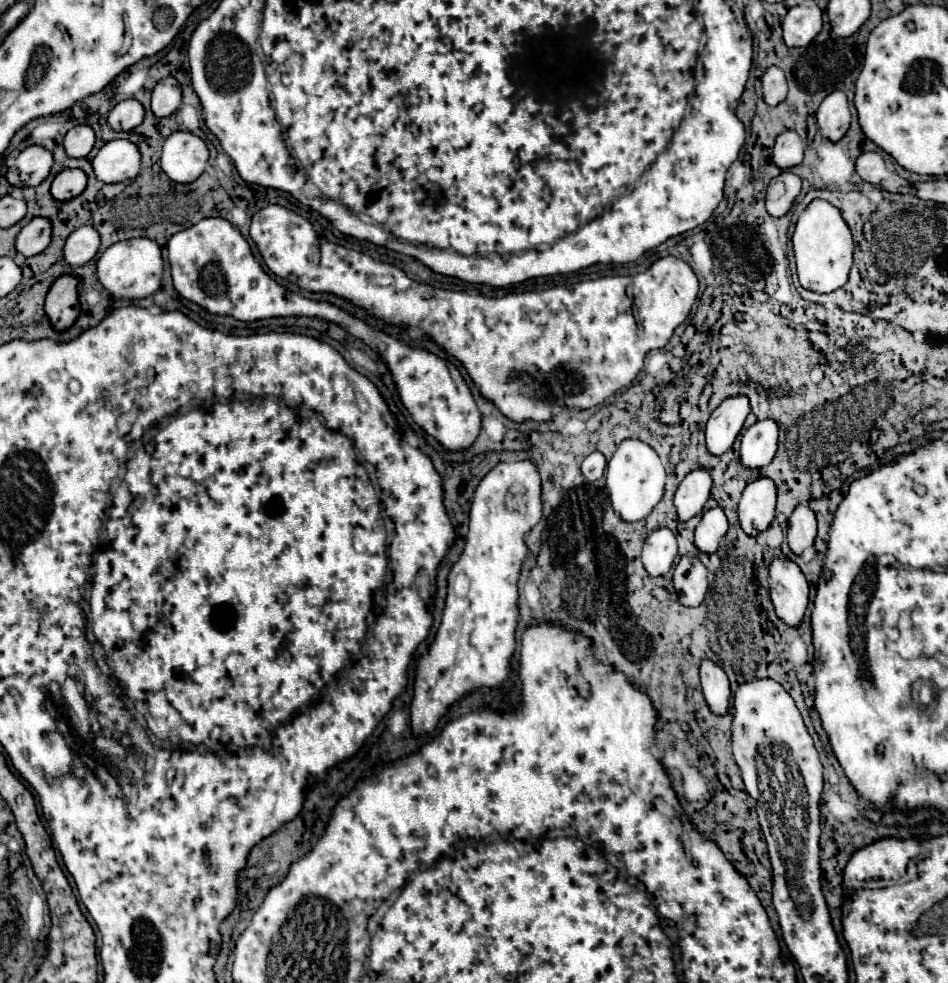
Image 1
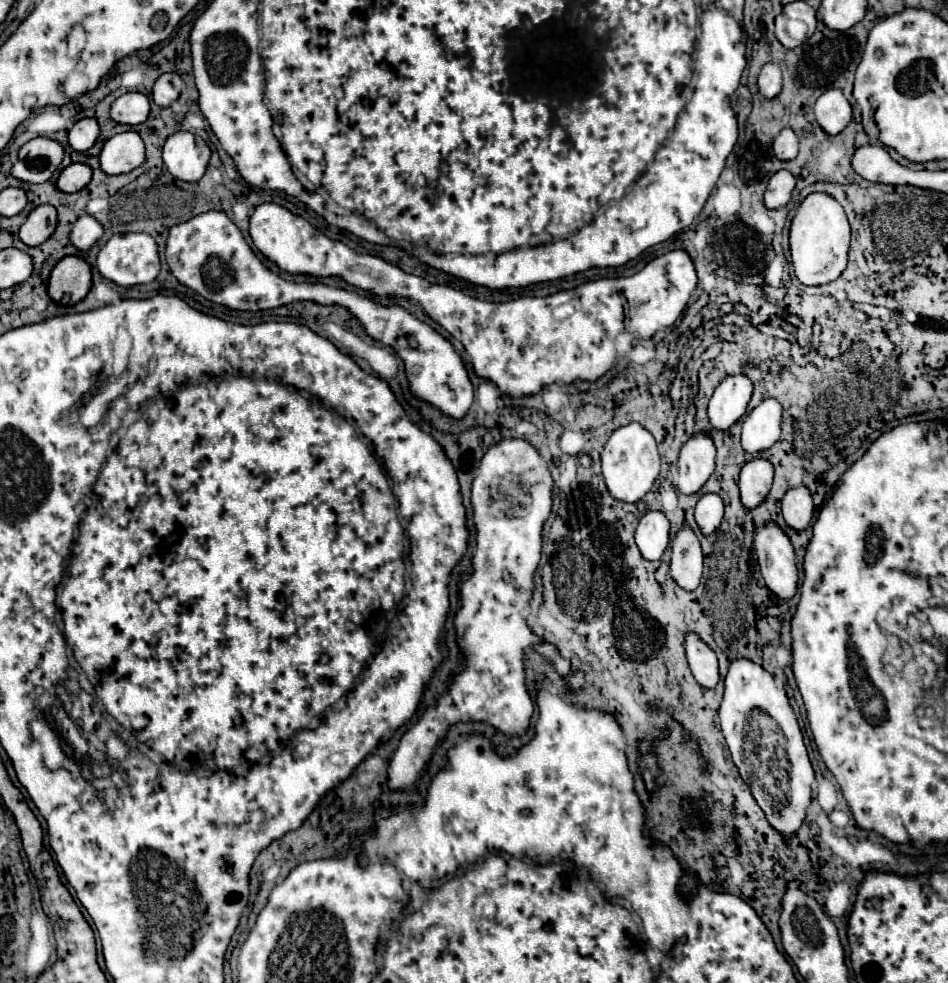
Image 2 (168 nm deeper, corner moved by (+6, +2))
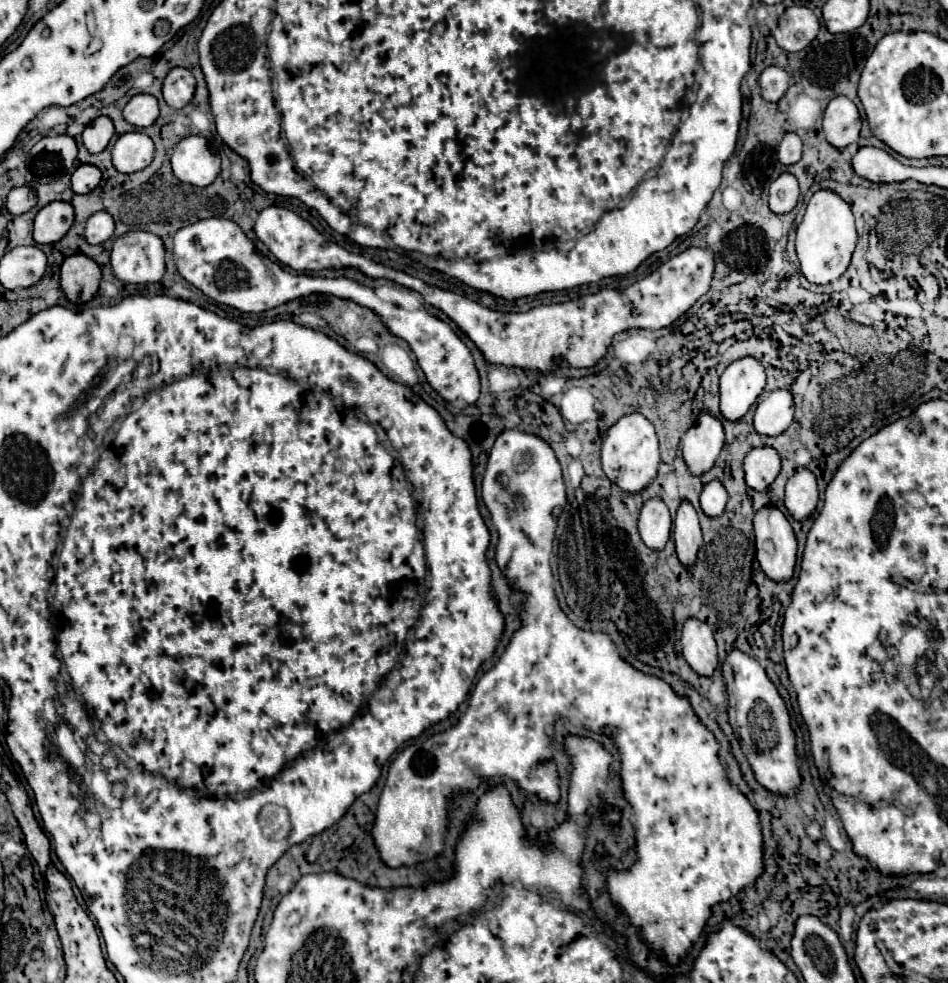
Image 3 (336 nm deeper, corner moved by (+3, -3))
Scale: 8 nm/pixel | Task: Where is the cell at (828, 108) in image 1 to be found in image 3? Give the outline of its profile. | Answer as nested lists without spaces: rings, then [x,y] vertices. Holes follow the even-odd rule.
[[[838,95],[828,103],[824,111],[822,129],[824,129],[826,141],[832,147],[842,149],[850,143],[856,143],[860,137],[860,127],[862,127],[860,113],[848,97]]]

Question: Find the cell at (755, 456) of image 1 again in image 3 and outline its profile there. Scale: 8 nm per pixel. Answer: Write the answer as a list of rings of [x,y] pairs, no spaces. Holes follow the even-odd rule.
[[[774,389],[758,403],[754,413],[754,427],[762,435],[784,433],[794,417],[794,399],[788,389]]]

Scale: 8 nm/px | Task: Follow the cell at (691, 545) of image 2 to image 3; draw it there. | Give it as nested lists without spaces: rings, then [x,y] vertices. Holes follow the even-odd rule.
[[[682,501],[674,519],[674,541],[676,541],[678,559],[684,565],[692,565],[696,561],[700,539],[702,539],[702,531],[696,509],[692,507],[690,501]]]

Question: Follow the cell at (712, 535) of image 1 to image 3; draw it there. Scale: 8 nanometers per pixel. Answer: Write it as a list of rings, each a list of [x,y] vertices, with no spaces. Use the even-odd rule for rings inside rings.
[[[710,481],[700,493],[700,505],[706,515],[722,515],[728,501],[728,493],[720,481]]]

